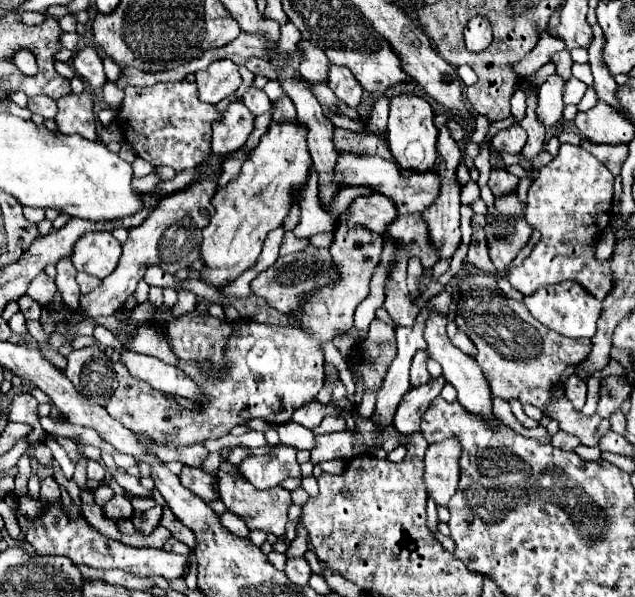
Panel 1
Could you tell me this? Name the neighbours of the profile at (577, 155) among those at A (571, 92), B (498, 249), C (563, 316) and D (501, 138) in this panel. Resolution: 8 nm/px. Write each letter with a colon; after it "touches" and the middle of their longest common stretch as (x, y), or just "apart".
A: apart
B: touches (526, 219)
C: touches (565, 280)
D: apart

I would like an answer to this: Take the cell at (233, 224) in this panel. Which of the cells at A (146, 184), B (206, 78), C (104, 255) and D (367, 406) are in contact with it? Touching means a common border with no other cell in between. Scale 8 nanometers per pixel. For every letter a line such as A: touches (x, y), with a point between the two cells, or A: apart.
A: apart
B: apart
C: apart
D: apart

